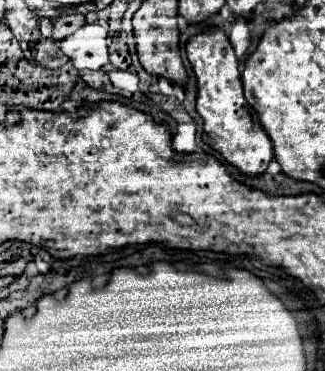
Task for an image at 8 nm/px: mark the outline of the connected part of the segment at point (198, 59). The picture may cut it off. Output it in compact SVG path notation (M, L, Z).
M210 28L196 34L186 44L186 56L198 80L198 100L196 110L204 120L204 142L220 152L224 160L240 170L244 176L260 176L266 172L272 160L272 142L266 132L262 132L252 108L244 98L242 80L238 72L238 58L230 46L228 36L220 28Z

